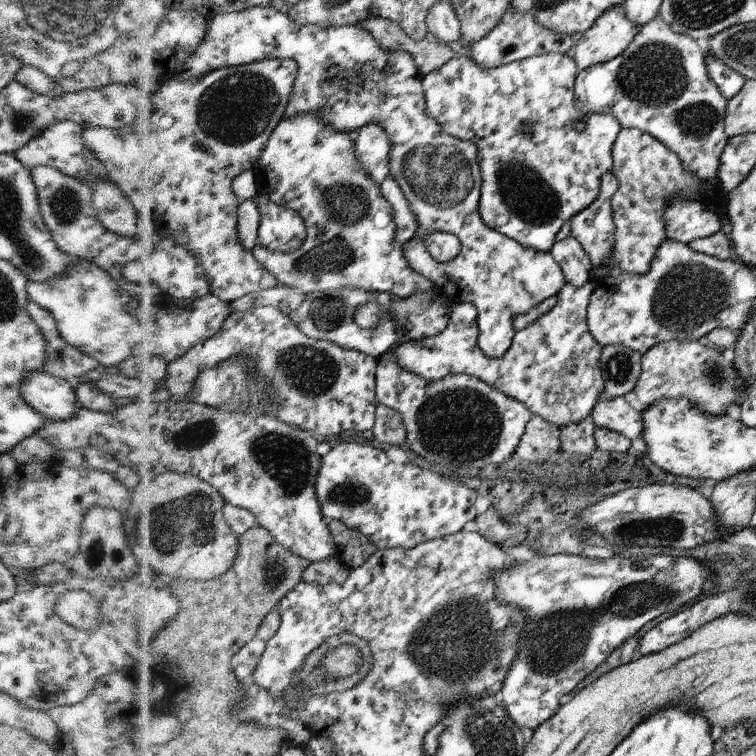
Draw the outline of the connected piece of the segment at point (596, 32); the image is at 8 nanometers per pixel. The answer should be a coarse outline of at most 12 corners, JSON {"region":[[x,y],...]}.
{"region":[[611,8],[575,40],[580,71],[622,55],[640,27]]}

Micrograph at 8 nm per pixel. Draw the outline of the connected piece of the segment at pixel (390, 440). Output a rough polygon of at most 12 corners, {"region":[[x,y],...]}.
{"region":[[379,403],[373,430],[380,442],[399,446],[407,439],[401,412]]}

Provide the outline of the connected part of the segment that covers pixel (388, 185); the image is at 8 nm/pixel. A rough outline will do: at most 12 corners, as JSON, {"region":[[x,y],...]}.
{"region":[[382,184],[395,219],[395,244],[410,241],[419,224],[399,184]]}

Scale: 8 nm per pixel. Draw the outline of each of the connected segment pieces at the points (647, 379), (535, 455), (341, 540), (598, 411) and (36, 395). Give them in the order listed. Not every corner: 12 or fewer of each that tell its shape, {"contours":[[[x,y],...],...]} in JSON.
{"contours":[[[669,340],[641,356],[649,407],[686,398],[722,416],[749,387],[722,349]],[[533,415],[515,453],[546,460],[561,450],[559,429]],[[329,520],[339,555],[355,570],[380,550],[363,532]],[[601,397],[590,415],[598,428],[642,438],[643,416],[624,398]],[[29,372],[22,398],[50,421],[79,408],[67,380]]]}

